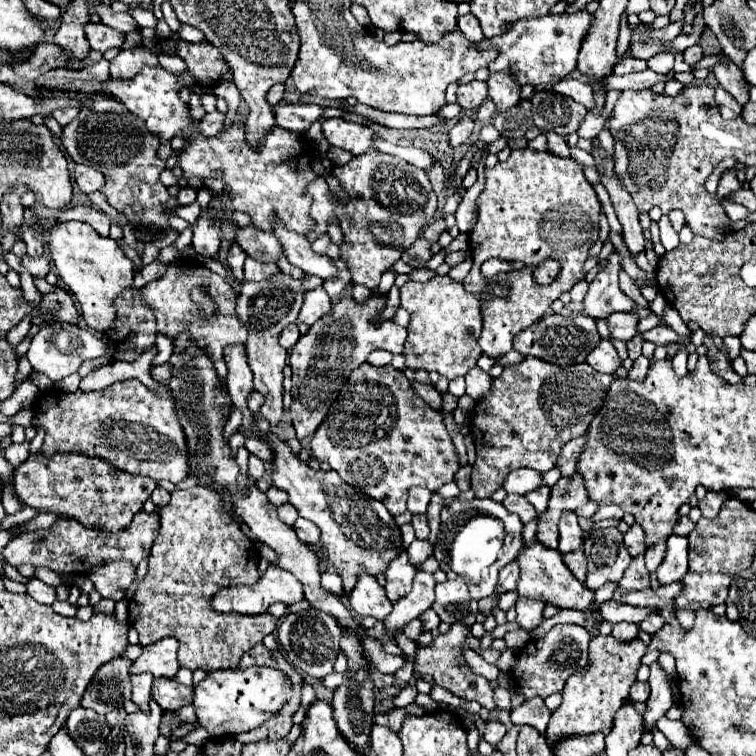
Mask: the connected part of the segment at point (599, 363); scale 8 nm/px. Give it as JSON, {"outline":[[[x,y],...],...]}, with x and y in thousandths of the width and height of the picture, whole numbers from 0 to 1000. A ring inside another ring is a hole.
{"outline":[[[795,450],[776,471],[776,481],[784,484],[784,489],[790,492],[813,495],[813,489],[821,484],[821,474],[806,450]]]}

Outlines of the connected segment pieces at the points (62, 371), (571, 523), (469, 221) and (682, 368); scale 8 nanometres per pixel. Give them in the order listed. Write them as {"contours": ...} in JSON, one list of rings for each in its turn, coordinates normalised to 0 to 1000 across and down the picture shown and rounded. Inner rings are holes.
{"contours":[[[[73,426],[67,431],[57,431],[54,439],[41,447],[36,474],[44,484],[44,489],[57,492],[70,505],[75,505],[75,503],[81,503],[91,495],[99,495],[112,476],[131,474],[131,471],[139,471],[139,468],[142,468],[142,458],[136,458],[136,450],[128,447],[126,442],[120,442],[115,434],[107,434],[104,429]]],[[[745,680],[739,688],[739,730],[753,733],[771,722],[771,701],[763,693],[761,680]]],[[[639,204],[634,221],[631,224],[631,241],[616,251],[611,266],[608,267],[603,280],[602,287],[604,291],[604,300],[608,307],[620,308],[628,294],[631,292],[631,276],[628,274],[628,267],[634,257],[640,251],[642,246],[642,210],[644,204]]],[[[906,463],[898,464],[889,475],[889,484],[898,499],[910,495],[909,478],[911,468]]]]}

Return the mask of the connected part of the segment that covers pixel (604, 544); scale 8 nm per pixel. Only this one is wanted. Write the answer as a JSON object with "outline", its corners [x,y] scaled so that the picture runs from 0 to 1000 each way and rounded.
{"outline":[[[792,698],[774,714],[779,780],[795,778],[800,770],[819,770],[835,735],[824,720],[824,704],[816,698]]]}

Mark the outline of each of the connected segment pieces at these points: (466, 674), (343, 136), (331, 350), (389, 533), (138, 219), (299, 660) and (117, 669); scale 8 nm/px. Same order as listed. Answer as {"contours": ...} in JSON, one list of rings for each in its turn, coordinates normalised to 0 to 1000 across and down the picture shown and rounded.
{"contours":[[[[604,823],[604,825],[597,828],[597,833],[591,839],[581,839],[581,841],[573,844],[573,849],[567,854],[554,857],[552,868],[549,868],[549,889],[557,892],[557,894],[567,892],[578,907],[591,910],[591,913],[597,913],[599,918],[604,918],[604,921],[610,921],[615,926],[631,926],[636,934],[642,934],[644,939],[649,940],[652,937],[657,937],[652,931],[652,910],[649,910],[644,897],[628,894],[620,886],[620,881],[618,881],[618,876],[612,870],[612,860],[610,860],[615,854],[615,839],[610,844],[607,831],[615,831],[615,839],[618,839],[618,828]]],[[[433,156],[427,159],[427,177],[438,193],[454,196],[470,206],[496,196],[496,172],[491,172],[491,164],[459,161],[454,156]]],[[[493,386],[491,397],[483,402],[472,402],[470,397],[451,397],[440,402],[438,415],[427,421],[427,426],[419,426],[409,434],[403,444],[396,447],[396,452],[388,458],[382,481],[388,487],[388,534],[385,534],[385,553],[393,571],[393,582],[401,582],[403,577],[414,577],[422,566],[422,558],[427,558],[433,542],[438,540],[438,532],[443,532],[448,516],[454,513],[454,505],[470,489],[475,481],[480,481],[488,471],[488,466],[504,460],[517,468],[530,468],[533,455],[538,447],[538,437],[533,431],[525,431],[520,423],[512,423],[501,431],[493,431],[496,421],[509,407],[509,397]]],[[[361,571],[345,579],[364,590],[361,640],[382,653],[382,664],[393,672],[396,683],[422,696],[430,743],[440,746],[443,754],[451,759],[454,780],[462,786],[470,778],[472,762],[480,757],[493,762],[509,757],[515,743],[525,738],[528,730],[533,728],[530,704],[522,696],[522,688],[512,677],[512,672],[501,661],[485,659],[485,653],[480,653],[478,648],[459,643],[443,622],[435,624],[411,622]]],[[[131,130],[123,143],[110,143],[104,153],[83,169],[81,185],[102,217],[118,217],[136,228],[139,246],[134,249],[134,257],[149,275],[163,280],[181,299],[181,304],[224,302],[221,288],[237,270],[234,262],[221,257],[221,249],[210,238],[218,217],[208,206],[210,183],[205,183],[205,177],[194,177],[189,161],[184,161],[176,151],[168,151],[157,135]]],[[[417,804],[380,812],[366,831],[366,844],[377,860],[377,870],[396,889],[414,894],[414,897],[422,897],[422,899],[440,889],[443,870],[448,865],[451,833],[448,833],[448,825],[443,823],[443,817],[438,817],[435,812],[427,812],[425,807],[417,807]]],[[[155,868],[139,876],[120,897],[107,934],[123,937],[128,944],[144,944],[152,937],[163,937],[173,926],[173,873]]]]}

